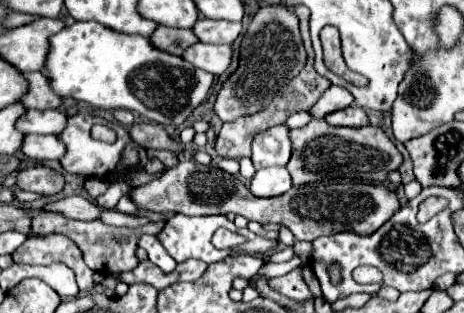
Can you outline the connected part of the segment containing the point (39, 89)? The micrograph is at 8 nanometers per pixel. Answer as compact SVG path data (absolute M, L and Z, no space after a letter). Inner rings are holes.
M28 72L24 78L30 82L28 94L20 100L28 108L58 108L62 98L50 88L50 80L44 72Z

